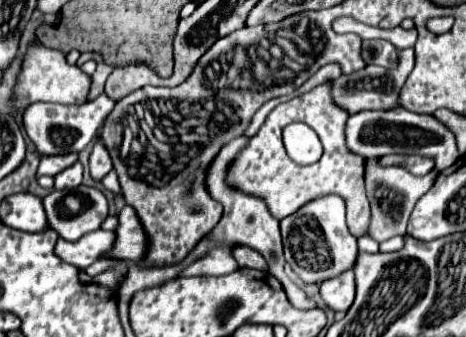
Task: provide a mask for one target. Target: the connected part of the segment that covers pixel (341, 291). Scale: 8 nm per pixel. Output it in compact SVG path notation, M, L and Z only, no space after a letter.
M346 271L338 279L328 279L320 285L320 295L330 309L346 311L354 301L354 273Z

